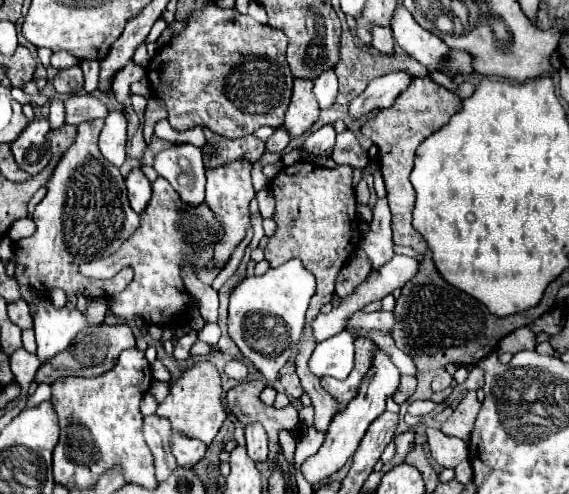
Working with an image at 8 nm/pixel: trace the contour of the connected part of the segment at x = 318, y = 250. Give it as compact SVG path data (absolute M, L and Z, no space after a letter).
M300 160L292 166L286 166L280 170L280 174L270 182L270 188L276 198L276 210L274 218L278 224L276 234L270 238L270 242L264 248L266 260L272 268L284 264L290 258L300 258L308 272L316 276L318 288L310 302L310 308L306 312L306 334L300 352L294 356L294 368L300 376L302 388L308 392L312 406L316 410L314 416L314 428L318 432L326 432L328 424L336 416L336 400L320 386L320 378L316 378L308 370L308 358L312 356L312 350L316 348L316 340L312 340L312 318L320 312L324 304L332 300L334 294L334 280L344 266L346 258L352 256L352 252L360 246L362 232L360 222L356 218L356 196L352 188L352 168L350 166L338 166L338 168L320 168L312 162Z

